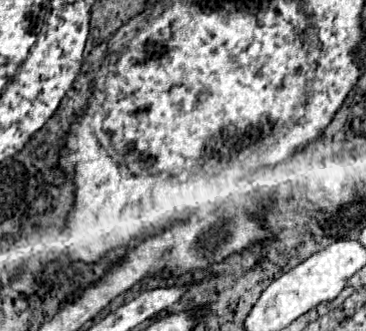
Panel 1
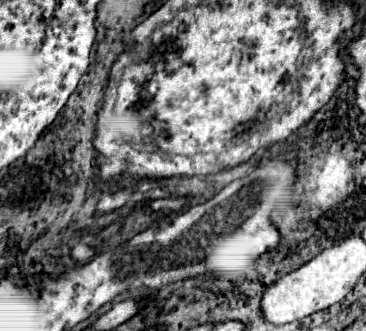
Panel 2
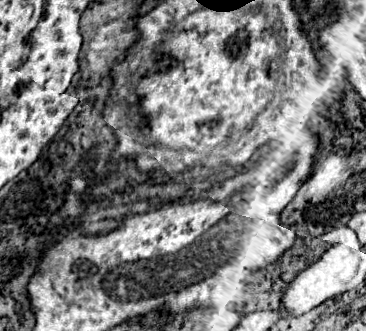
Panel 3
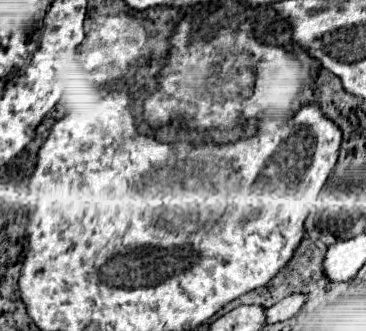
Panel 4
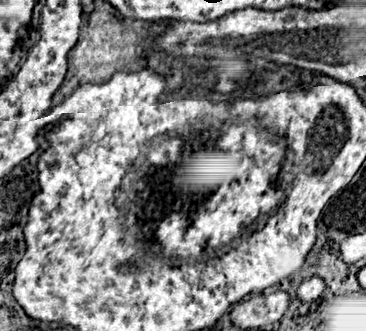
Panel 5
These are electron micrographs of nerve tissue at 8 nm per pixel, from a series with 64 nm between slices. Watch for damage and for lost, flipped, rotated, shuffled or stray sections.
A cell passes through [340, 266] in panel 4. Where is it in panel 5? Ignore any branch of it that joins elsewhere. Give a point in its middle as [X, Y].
[365, 245]

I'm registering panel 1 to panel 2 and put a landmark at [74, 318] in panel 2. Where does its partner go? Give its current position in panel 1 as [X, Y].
[85, 318]

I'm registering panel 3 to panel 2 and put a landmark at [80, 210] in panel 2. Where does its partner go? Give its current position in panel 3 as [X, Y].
[80, 227]

